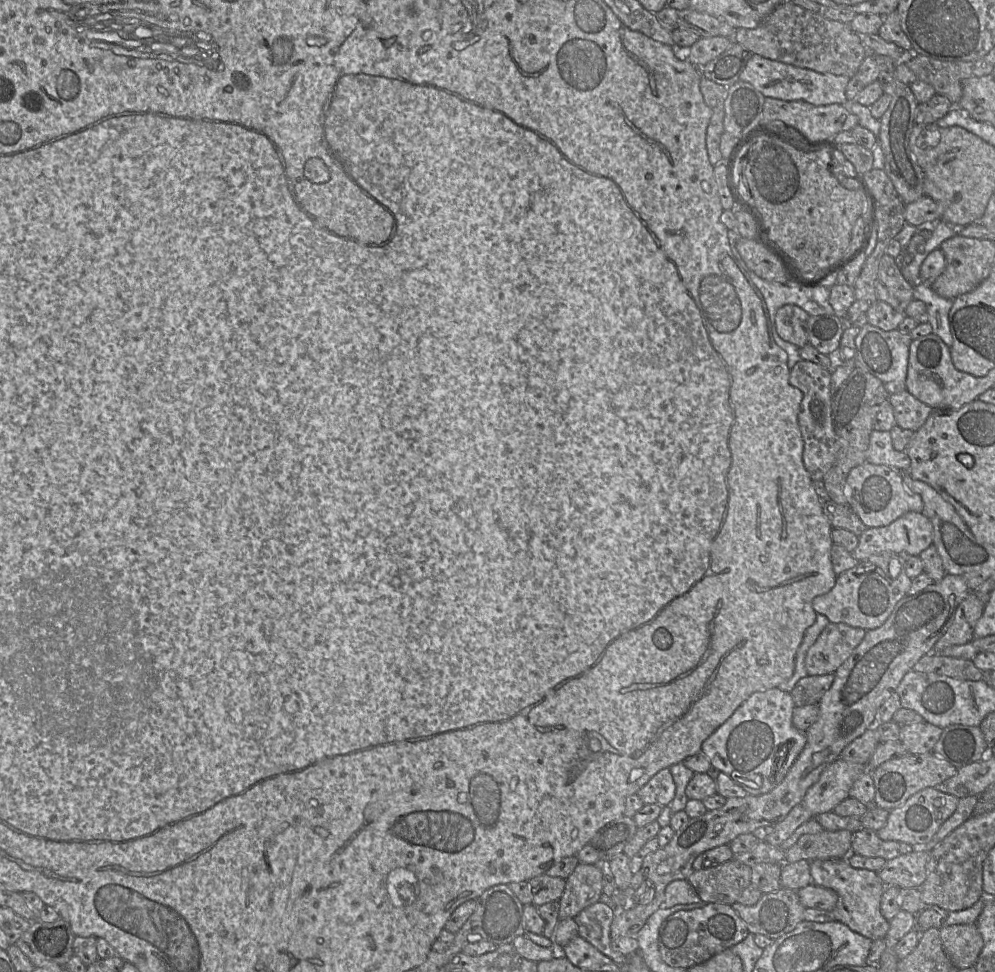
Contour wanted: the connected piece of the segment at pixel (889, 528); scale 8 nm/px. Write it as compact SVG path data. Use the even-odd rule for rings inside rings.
M909 511L882 527L867 527L852 552L858 561L884 552L919 556L933 544L933 526L922 513Z

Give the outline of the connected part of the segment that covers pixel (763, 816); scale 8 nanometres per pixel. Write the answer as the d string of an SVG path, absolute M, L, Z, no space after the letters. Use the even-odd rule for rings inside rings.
M946 573L946 575L943 577L943 579L939 582L934 582L927 586L925 589L922 591L909 595L907 594L904 598L902 598L894 607L892 613L890 616L887 618L887 620L883 623L878 628L872 629L872 630L866 630L865 637L863 638L862 642L854 649L852 654L849 656L849 658L836 670L834 673L834 681L832 686L829 688L829 690L823 695L822 699L819 702L819 714L818 718L815 721L813 725L810 726L810 728L806 731L806 744L789 769L787 775L783 779L783 781L776 786L773 790L766 794L762 795L746 795L744 797L732 797L732 798L727 798L725 804L715 810L707 810L703 815L696 817L696 818L690 818L688 823L684 825L682 828L680 828L678 831L675 832L672 840L665 846L659 847L656 851L648 854L643 861L642 867L639 872L635 873L632 877L631 884L629 887L629 893L633 892L634 890L637 890L640 885L646 881L650 882L653 885L654 889L654 898L653 900L647 904L647 905L628 905L624 909L616 909L617 913L612 921L611 924L611 938L616 939L619 937L636 937L640 930L645 926L647 920L649 917L655 913L658 909L661 908L662 903L664 902L665 899L665 890L666 887L668 886L669 883L675 880L688 880L690 875L694 872L693 869L693 862L695 858L700 855L701 853L713 849L715 847L721 846L721 845L729 845L729 843L735 839L737 836L745 833L753 833L754 830L756 830L759 827L762 826L774 826L777 824L779 821L781 821L790 811L793 807L795 807L798 804L801 804L808 789L818 781L820 778L822 772L825 770L825 768L837 760L838 758L841 757L842 751L856 738L860 737L862 734L864 734L870 727L876 726L876 716L883 705L883 703L897 690L897 687L899 686L901 680L907 674L909 671L913 670L914 665L918 662L920 658L923 656L930 654L933 652L934 646L936 642L943 636L943 634L946 632L947 628L949 627L954 613L956 611L956 608L958 605L970 594L970 590L966 584L965 579L962 576L959 575L952 575Z

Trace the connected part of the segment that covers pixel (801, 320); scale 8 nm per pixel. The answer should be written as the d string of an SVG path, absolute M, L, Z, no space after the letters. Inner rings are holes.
M783 305L774 316L775 329L781 338L797 347L802 347L808 343L807 322L809 316L797 305Z

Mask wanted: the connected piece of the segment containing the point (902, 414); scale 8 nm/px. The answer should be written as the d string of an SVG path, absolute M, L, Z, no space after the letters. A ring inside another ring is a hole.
M907 390L890 394L888 401L894 409L896 425L912 431L918 430L934 411Z

